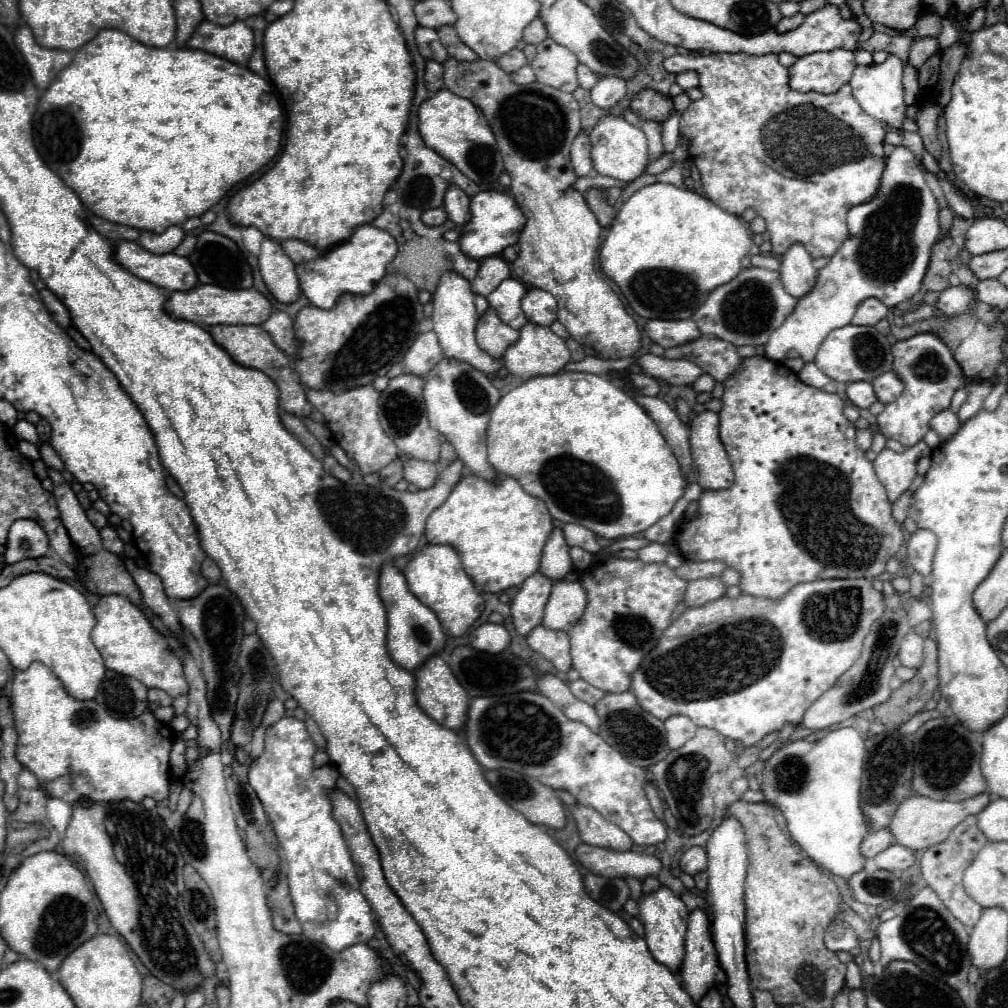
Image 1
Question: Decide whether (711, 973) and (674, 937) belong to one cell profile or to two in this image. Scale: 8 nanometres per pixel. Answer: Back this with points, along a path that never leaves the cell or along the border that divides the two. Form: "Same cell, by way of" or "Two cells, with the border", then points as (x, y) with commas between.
Two cells, with the border (678, 975), (680, 967), (682, 966), (685, 957), (685, 936), (687, 933), (688, 917), (690, 916), (691, 911)

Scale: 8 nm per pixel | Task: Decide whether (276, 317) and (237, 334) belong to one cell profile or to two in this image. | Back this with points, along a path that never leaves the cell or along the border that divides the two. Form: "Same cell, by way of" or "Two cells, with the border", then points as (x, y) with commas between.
Two cells, with the border (260, 325), (264, 331), (268, 332), (276, 347), (293, 358)

